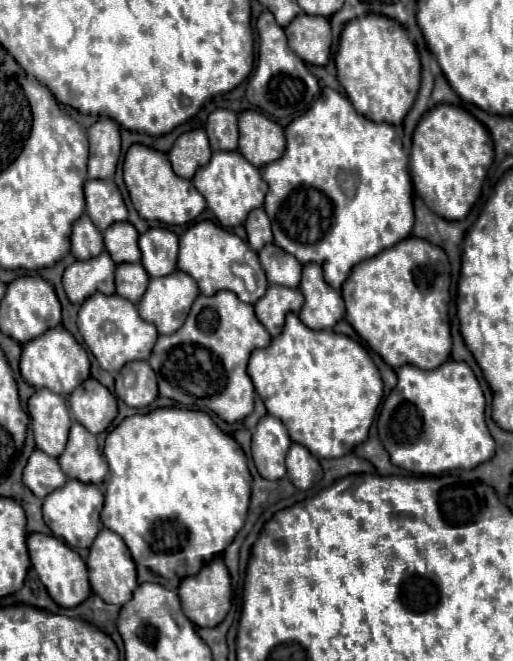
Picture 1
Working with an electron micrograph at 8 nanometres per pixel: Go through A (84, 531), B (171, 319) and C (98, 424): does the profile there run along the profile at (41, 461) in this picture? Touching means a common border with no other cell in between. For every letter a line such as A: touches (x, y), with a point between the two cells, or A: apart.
A: touches (54, 489)
B: apart
C: apart

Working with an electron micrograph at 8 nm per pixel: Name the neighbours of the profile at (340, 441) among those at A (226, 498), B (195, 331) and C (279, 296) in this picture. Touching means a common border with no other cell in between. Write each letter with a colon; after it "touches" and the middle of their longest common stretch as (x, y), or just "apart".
A: apart
B: touches (248, 363)
C: touches (284, 323)

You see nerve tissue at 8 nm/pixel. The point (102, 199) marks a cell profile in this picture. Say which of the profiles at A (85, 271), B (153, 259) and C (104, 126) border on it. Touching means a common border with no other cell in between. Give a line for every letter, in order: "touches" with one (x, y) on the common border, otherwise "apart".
A: apart
B: apart
C: touches (100, 178)

